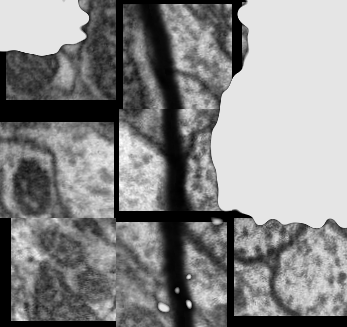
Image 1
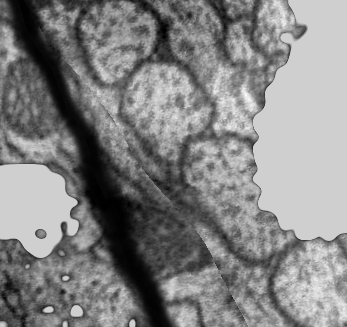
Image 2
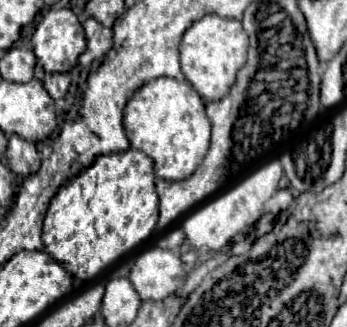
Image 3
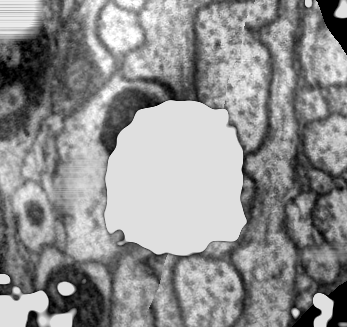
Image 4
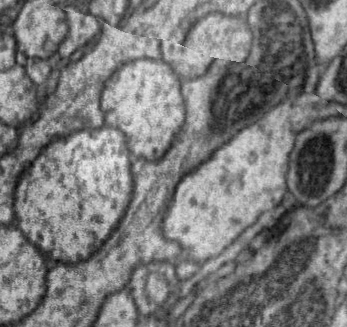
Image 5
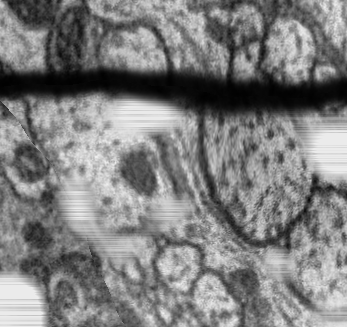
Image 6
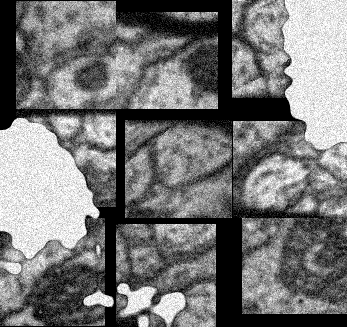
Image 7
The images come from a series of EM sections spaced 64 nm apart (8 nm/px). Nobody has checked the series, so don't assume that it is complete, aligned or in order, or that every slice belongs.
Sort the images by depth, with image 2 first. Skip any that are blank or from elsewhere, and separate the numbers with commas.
2, 4, 7, 6, 1, 5, 3

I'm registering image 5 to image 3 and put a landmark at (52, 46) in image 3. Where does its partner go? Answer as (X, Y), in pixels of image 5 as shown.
(34, 31)

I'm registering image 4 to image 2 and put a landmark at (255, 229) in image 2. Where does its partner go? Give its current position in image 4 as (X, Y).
(223, 32)

